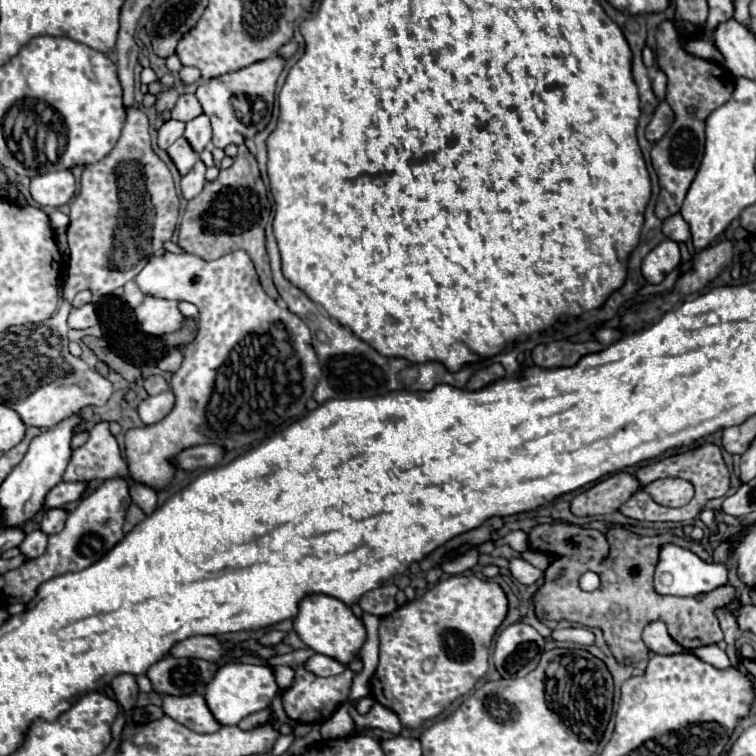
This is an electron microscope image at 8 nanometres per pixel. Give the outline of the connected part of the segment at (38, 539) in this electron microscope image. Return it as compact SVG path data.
M33 529L27 533L27 537L23 539L23 543L19 545L21 553L27 559L35 559L39 555L43 555L43 549L47 547L47 535L41 529Z

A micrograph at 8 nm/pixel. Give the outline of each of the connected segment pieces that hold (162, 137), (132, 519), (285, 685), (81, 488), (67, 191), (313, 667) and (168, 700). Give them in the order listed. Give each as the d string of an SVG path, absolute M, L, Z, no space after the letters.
M175 119L165 121L159 129L159 147L167 149L175 139L179 139L183 135L183 129L185 129L183 121L175 121Z
M131 503L129 505L129 509L127 509L127 515L125 515L125 523L123 523L123 531L125 533L129 533L139 521L143 521L143 517L147 517L145 515L145 511L143 509L139 509L135 503Z
M273 667L275 669L275 679L279 681L279 687L285 691L293 685L295 679L295 671L291 667Z
M61 481L57 487L51 489L51 493L45 499L45 509L51 507L63 507L67 503L79 501L83 497L83 493L87 491L87 483L83 481L75 481L75 483L65 483Z
M69 169L45 173L31 179L31 197L39 205L61 207L69 203L73 193L75 193L75 179Z
M315 653L315 655L311 655L311 657L307 659L305 669L311 671L313 675L317 675L317 677L331 677L331 675L343 673L343 671L345 671L345 665L341 665L339 661L331 659L331 657L327 657L327 655Z
M201 695L163 697L163 711L171 719L197 733L215 733L221 729L221 723L213 717Z

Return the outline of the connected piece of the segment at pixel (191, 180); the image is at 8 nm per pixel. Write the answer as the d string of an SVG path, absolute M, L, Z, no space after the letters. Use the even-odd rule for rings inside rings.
M199 159L193 165L193 169L181 179L181 191L183 191L185 199L191 199L191 197L195 197L195 195L201 193L203 185L205 185L205 169L207 169L205 163Z

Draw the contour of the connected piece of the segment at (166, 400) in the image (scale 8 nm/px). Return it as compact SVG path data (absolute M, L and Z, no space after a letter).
M163 391L155 397L147 397L145 401L141 401L137 413L145 425L153 425L153 423L161 421L163 417L167 417L169 411L173 409L173 405L175 405L173 391Z

